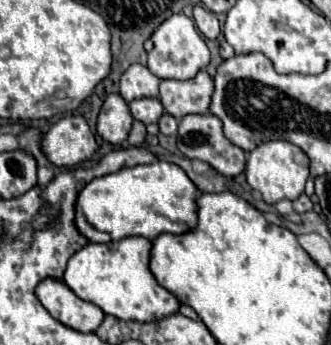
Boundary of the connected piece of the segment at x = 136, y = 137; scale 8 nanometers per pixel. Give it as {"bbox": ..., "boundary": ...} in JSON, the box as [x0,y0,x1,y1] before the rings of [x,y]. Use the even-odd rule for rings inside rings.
{"bbox":[127,120,147,146],"boundary":[[[135,120],[135,122],[133,122],[133,128],[131,128],[131,132],[129,132],[127,144],[131,144],[131,146],[141,146],[143,140],[145,140],[145,134],[147,134],[145,124],[139,124],[139,120]]]}

